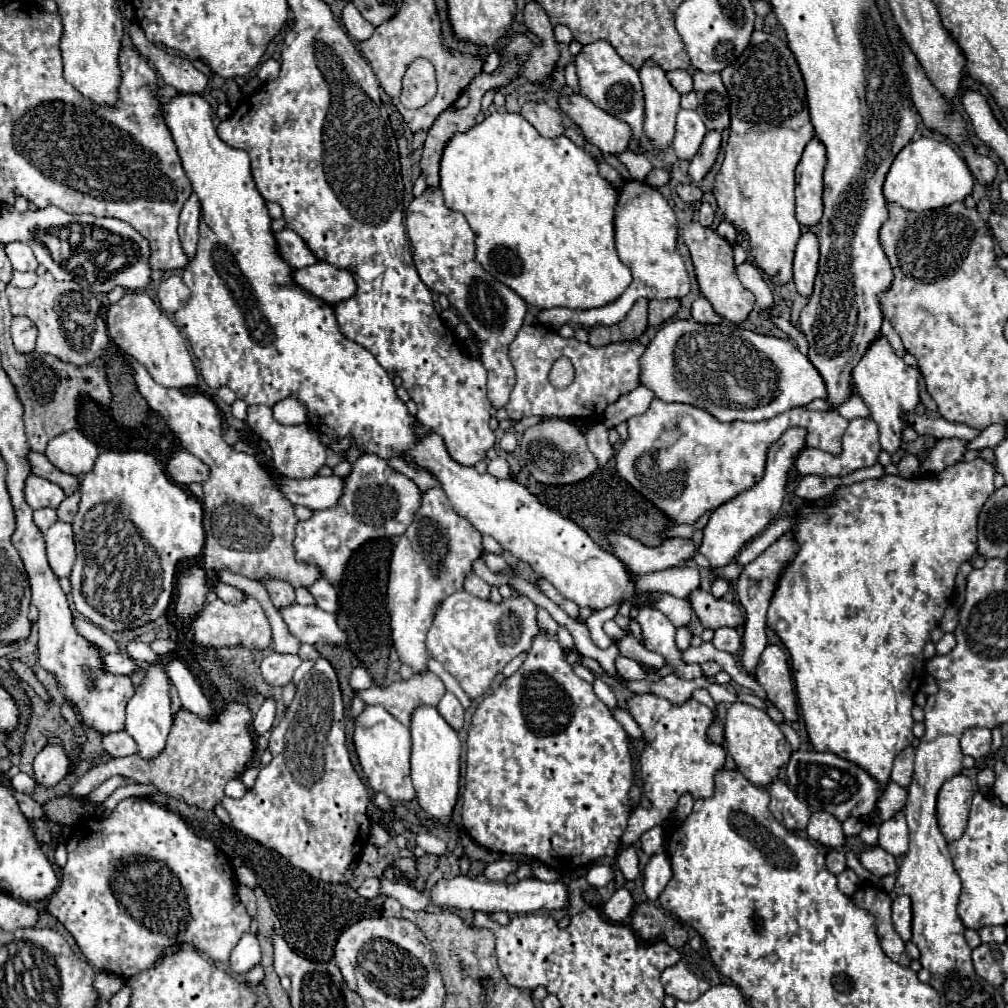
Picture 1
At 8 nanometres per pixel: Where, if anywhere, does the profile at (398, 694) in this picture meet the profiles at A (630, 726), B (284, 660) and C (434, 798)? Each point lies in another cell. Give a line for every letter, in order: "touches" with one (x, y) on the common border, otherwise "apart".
A: apart
B: apart
C: touches (419, 707)

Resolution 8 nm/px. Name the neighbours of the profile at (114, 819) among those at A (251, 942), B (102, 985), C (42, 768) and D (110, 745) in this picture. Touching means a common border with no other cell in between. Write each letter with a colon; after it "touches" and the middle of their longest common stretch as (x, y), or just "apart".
A: touches (237, 943)
B: touches (112, 973)
C: apart
D: apart

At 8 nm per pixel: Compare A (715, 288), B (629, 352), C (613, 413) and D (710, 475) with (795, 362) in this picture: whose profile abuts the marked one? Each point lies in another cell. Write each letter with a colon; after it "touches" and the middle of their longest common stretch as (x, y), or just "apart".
A: touches (732, 322)
B: touches (640, 364)
C: touches (650, 389)
D: touches (729, 421)

